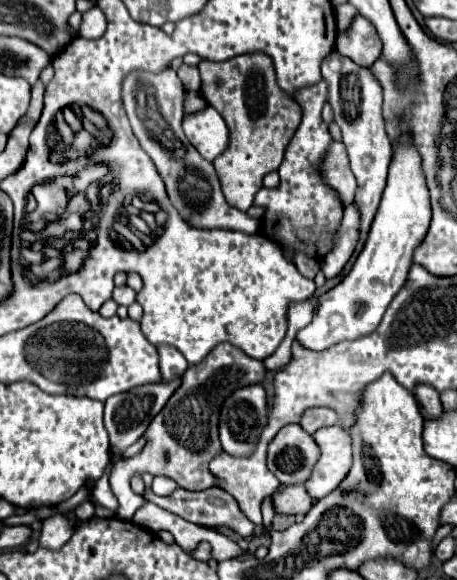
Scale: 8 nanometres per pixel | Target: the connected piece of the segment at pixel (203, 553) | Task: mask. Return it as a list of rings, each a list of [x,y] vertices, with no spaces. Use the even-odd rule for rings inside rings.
[[[209,542],[197,544],[197,548],[191,552],[191,556],[195,560],[201,560],[201,562],[211,562],[213,560],[213,556],[211,556],[211,544]]]

